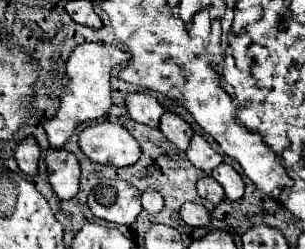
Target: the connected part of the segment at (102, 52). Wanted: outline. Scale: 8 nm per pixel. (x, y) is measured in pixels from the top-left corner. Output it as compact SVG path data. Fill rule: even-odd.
M79 44L69 60L67 60L67 76L69 84L65 86L65 94L61 98L61 108L55 118L45 124L45 132L49 136L51 148L63 148L63 144L71 138L75 128L87 120L99 120L111 108L111 70L117 64L125 64L129 54L119 50L117 46L101 46L101 44Z

